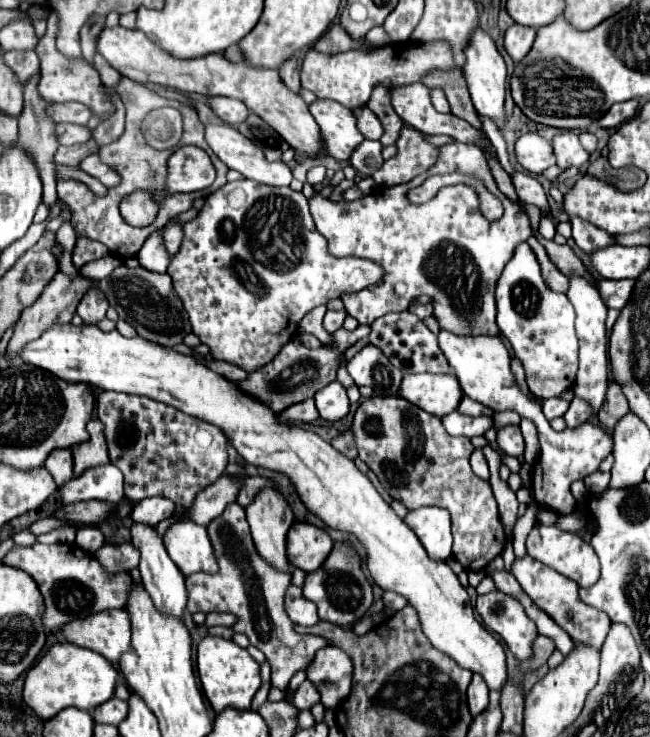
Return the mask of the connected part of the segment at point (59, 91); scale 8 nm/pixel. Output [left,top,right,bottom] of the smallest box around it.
[35,13,115,115]

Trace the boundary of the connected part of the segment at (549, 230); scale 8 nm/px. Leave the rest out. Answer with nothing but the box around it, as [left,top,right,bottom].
[539,215,555,239]

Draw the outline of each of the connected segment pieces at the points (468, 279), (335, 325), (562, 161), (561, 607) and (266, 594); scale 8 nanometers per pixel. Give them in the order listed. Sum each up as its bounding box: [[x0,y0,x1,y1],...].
[[309,141,531,335],[323,311,347,333],[553,131,589,167],[511,555,611,647],[187,501,327,689]]

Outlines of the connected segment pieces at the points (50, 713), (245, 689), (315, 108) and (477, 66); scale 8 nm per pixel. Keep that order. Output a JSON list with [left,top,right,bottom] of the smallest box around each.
[[23,643,117,719],[197,635,261,713],[309,99,363,161],[461,29,507,129]]

